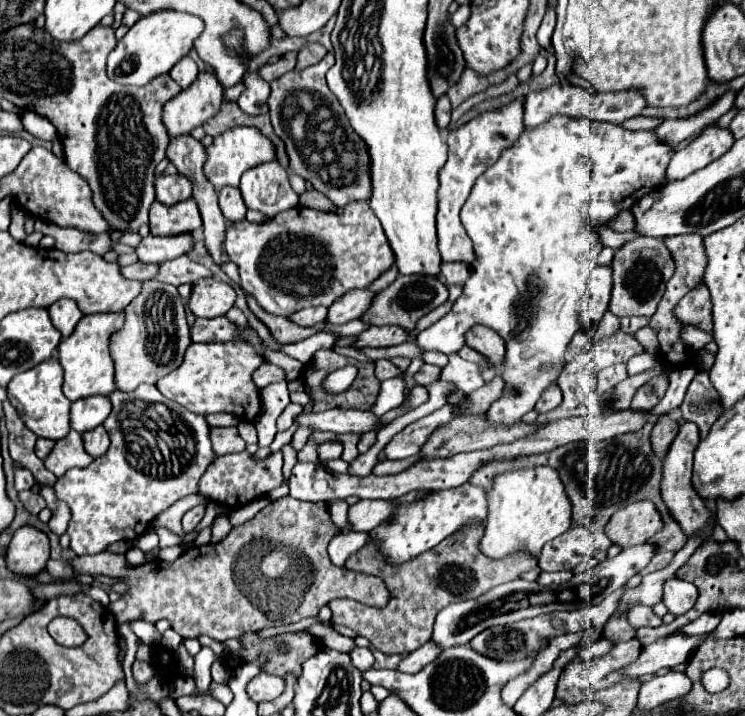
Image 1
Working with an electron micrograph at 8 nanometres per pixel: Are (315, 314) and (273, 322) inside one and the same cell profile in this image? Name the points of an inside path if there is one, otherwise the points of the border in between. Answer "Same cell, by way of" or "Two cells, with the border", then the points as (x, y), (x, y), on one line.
Two cells, with the border (289, 318), (293, 323), (304, 328), (311, 328), (324, 322)

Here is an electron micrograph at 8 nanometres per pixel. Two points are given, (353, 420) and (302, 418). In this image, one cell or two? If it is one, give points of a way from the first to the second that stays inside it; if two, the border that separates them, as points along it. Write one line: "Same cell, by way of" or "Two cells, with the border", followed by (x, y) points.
Same cell, by way of (343, 425)

